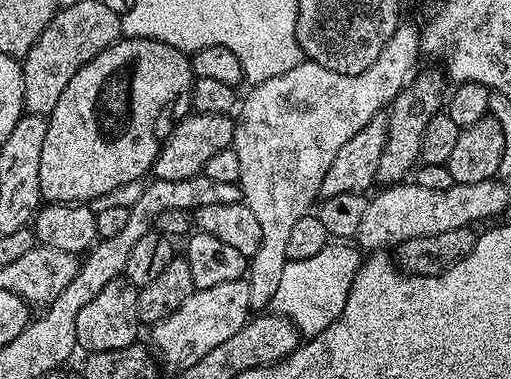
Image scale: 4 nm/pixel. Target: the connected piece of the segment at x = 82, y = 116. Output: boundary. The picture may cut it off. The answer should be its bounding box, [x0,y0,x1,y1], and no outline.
[38,37,198,204]

